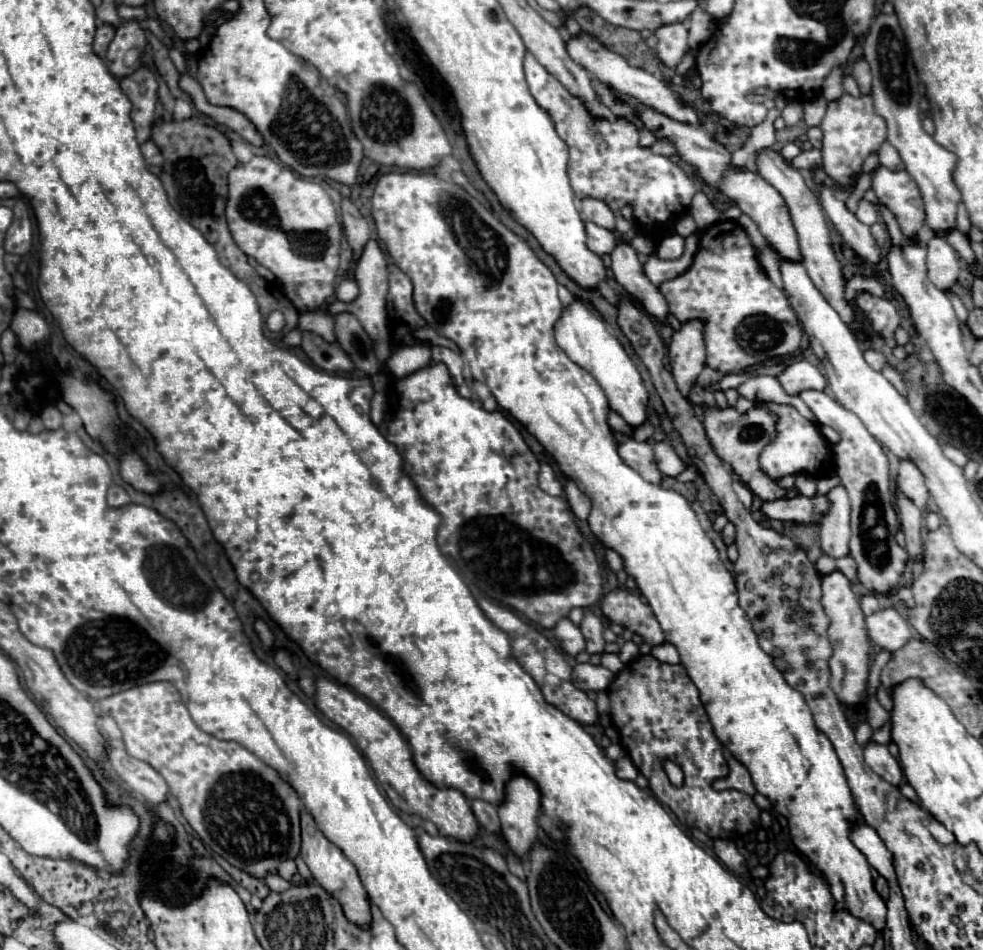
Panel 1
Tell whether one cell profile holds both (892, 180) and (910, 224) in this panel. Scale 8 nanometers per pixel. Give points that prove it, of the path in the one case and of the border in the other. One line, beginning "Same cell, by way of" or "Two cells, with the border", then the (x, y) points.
Same cell, by way of (904, 208)

